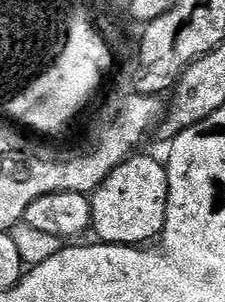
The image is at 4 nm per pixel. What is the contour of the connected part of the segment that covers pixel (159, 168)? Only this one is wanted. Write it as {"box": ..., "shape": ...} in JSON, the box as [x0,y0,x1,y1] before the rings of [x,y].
{"box":[90,153,168,245],"shape":[[[136,153],[128,158],[123,163],[117,165],[117,167],[110,172],[104,181],[102,181],[99,188],[93,191],[90,195],[91,206],[92,206],[92,224],[91,230],[96,231],[96,239],[103,241],[105,243],[114,243],[117,245],[148,245],[151,239],[159,240],[163,236],[164,229],[168,225],[168,168],[163,162],[160,163],[156,159],[151,159],[148,155],[141,155],[141,153]]]}

